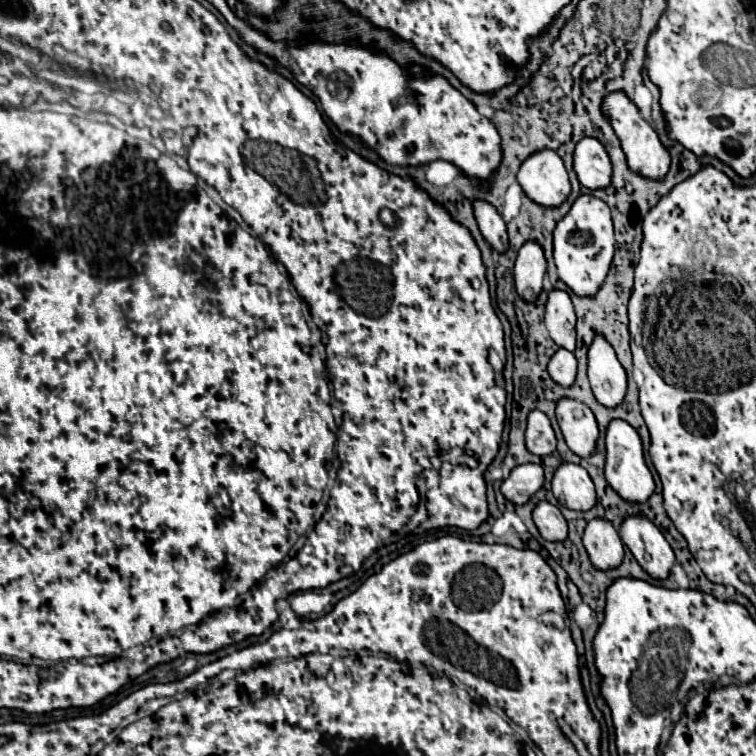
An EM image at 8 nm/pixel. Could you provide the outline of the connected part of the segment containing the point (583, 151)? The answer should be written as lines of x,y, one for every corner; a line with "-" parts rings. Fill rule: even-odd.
582,138
574,150
574,172
582,186
606,188
610,186
612,166
606,148
596,138

